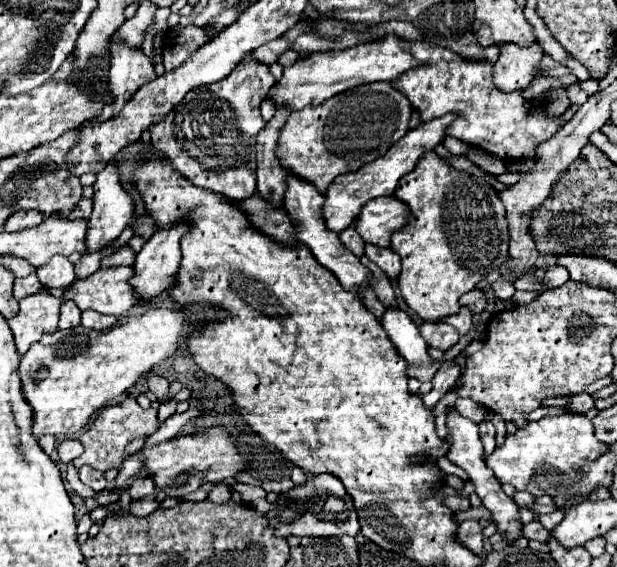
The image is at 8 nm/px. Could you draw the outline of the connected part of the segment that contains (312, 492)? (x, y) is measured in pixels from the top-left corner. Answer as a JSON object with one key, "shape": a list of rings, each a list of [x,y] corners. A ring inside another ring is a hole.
{"shape":[[[321,473],[311,477],[307,483],[293,487],[287,495],[281,495],[273,509],[267,513],[269,525],[275,529],[277,537],[289,535],[315,535],[315,537],[331,537],[331,535],[351,535],[359,533],[359,521],[345,485],[331,473]]]}

